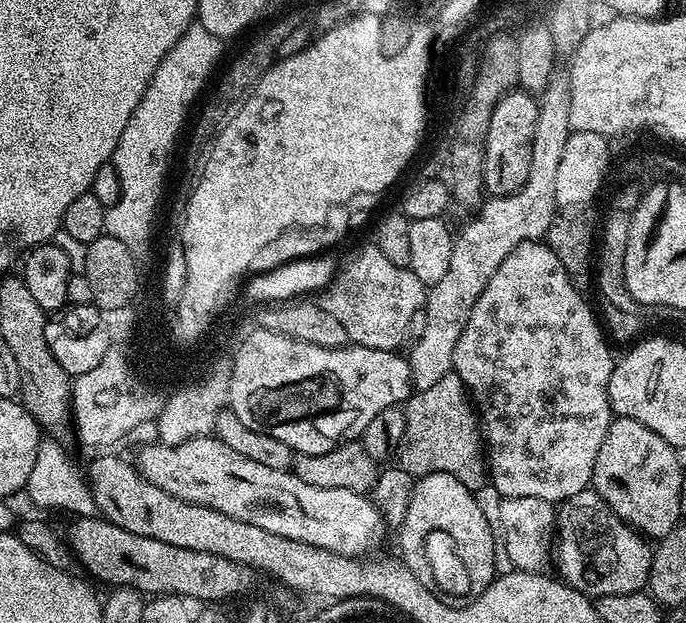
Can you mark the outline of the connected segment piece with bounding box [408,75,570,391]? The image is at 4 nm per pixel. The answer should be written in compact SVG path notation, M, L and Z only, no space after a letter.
M553 75L549 79L548 85L544 87L544 91L538 96L540 109L538 110L538 122L534 126L534 142L530 150L532 161L526 182L514 194L485 199L484 203L475 209L473 216L476 217L461 232L455 233L450 250L450 267L446 270L446 274L442 274L442 278L438 278L438 282L431 285L425 295L421 319L421 322L423 321L422 330L412 352L409 351L408 354L409 363L412 366L413 387L417 391L434 386L439 379L444 378L451 371L454 347L458 344L458 339L461 338L466 322L469 321L474 302L481 296L482 290L486 290L490 278L494 278L494 270L498 270L498 266L502 266L502 262L506 262L508 255L522 242L547 237L549 226L553 220L557 219L558 205L554 194L554 185L558 179L558 162L562 162L562 150L566 150L566 142L570 135L568 80L563 75L560 76Z

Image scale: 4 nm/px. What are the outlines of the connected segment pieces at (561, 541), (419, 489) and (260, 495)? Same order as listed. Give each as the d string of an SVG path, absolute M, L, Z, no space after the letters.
M594 490L574 494L574 498L563 501L556 513L558 539L554 544L554 568L559 579L574 590L589 598L606 594L630 594L641 591L648 583L652 548L649 541L636 529L630 527L618 514L610 510L608 503Z
M435 472L419 477L412 485L410 506L406 506L406 518L398 529L399 559L408 567L410 574L414 574L414 578L422 581L429 579L424 539L434 530L442 530L454 538L454 546L458 546L458 554L462 554L462 562L466 562L466 574L470 574L468 596L480 596L498 575L494 566L494 534L490 534L490 522L486 522L486 514L482 514L476 494L462 486L454 474Z
M215 435L194 437L176 447L165 447L160 442L153 443L149 448L141 450L138 471L151 484L179 500L230 514L230 518L238 518L238 522L262 526L262 530L270 530L270 534L278 534L282 538L294 538L322 550L355 558L364 558L375 553L372 551L379 546L380 539L386 533L384 519L367 495L350 490L322 490L322 486L310 486L291 470L270 470L270 466L250 462L250 458L238 454L238 450L230 450L230 446L217 440Z

